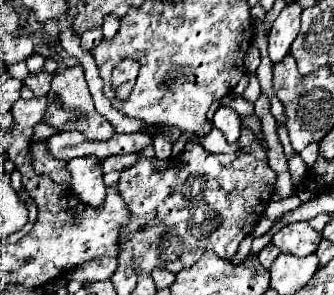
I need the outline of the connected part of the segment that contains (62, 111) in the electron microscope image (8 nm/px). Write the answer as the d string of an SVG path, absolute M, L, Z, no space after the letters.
M71 67L53 77L51 89L47 93L47 111L43 115L43 123L55 127L55 129L75 129L83 133L89 141L107 141L111 135L115 135L115 127L97 113L91 93L87 89L87 81L83 77L83 67Z

